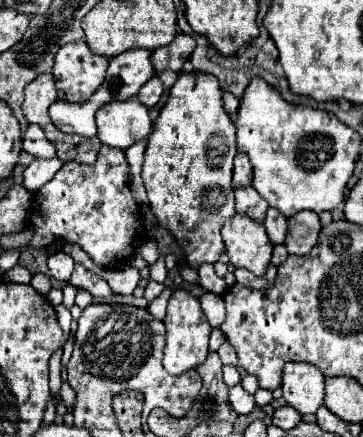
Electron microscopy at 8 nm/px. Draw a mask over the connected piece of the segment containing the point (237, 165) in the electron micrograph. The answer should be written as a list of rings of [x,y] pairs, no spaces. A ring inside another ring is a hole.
[[[238,153],[234,159],[234,187],[250,187],[252,185],[252,165],[246,155]]]

